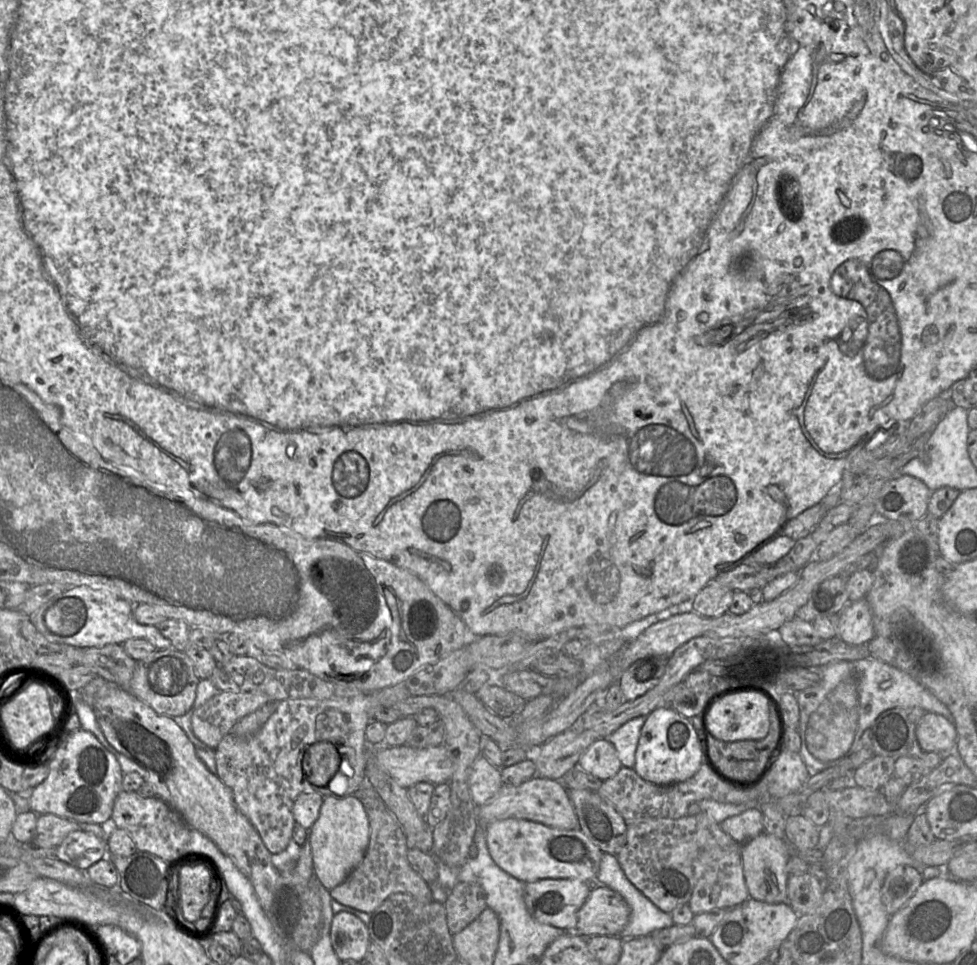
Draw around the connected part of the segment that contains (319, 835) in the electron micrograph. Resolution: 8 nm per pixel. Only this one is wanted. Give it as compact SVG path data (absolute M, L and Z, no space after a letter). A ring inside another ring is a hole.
M355 795L325 796L318 819L308 831L314 875L327 889L340 885L363 860L370 839L368 815Z

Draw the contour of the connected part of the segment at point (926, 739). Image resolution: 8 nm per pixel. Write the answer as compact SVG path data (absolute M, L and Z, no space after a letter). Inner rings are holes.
M926 712L917 724L916 738L926 752L949 755L956 751L955 724L940 714Z

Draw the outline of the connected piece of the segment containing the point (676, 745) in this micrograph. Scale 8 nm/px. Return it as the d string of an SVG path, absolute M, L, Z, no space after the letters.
M656 708L646 717L641 729L634 771L655 785L670 785L694 776L706 758L706 749L702 748L691 719L672 708Z

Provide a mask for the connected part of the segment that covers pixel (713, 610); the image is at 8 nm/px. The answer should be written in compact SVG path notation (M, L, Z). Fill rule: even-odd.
M709 582L690 602L690 609L704 617L715 618L726 614L734 591L728 587Z

